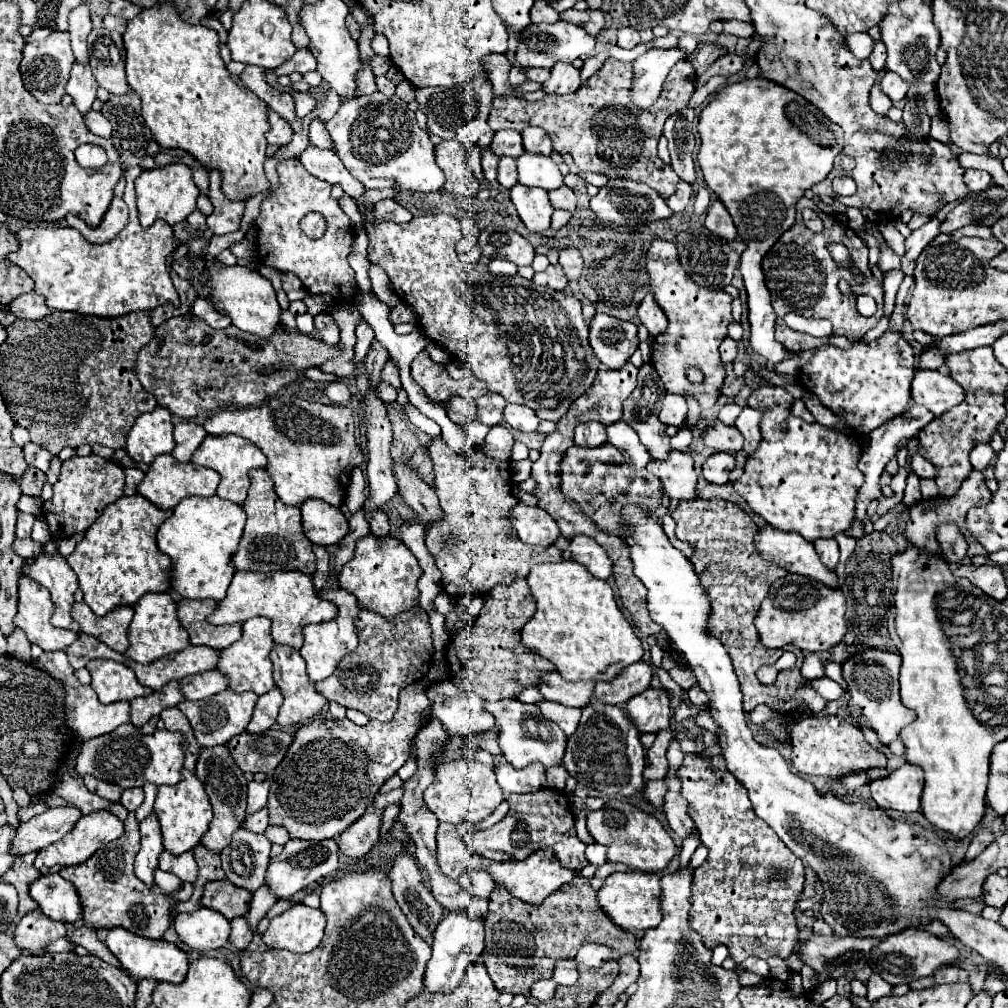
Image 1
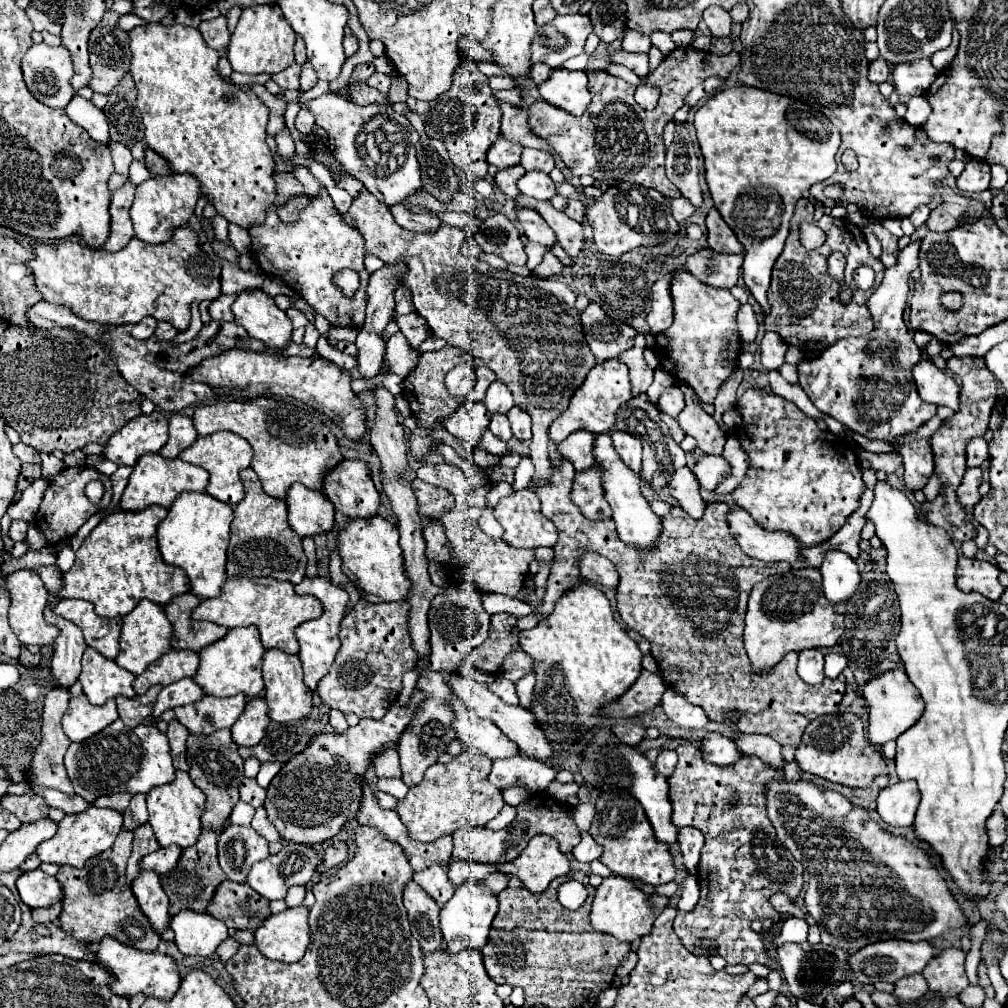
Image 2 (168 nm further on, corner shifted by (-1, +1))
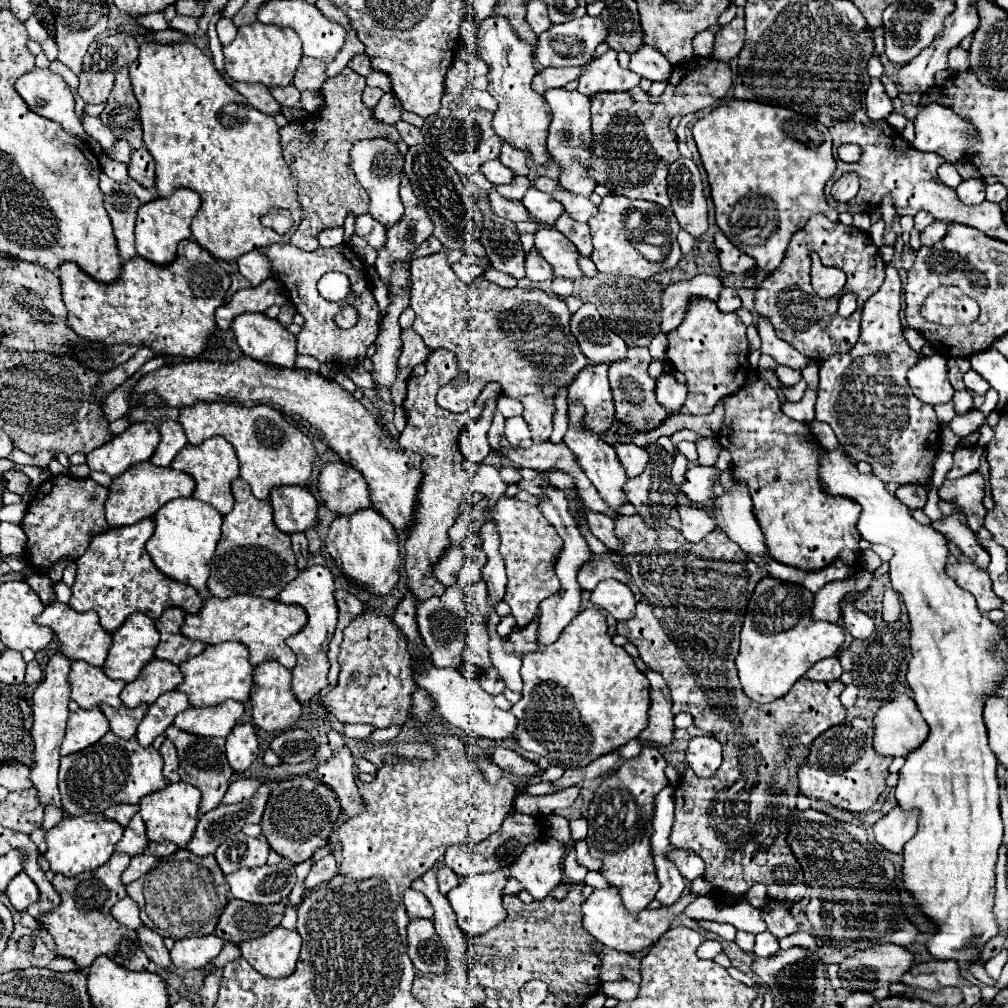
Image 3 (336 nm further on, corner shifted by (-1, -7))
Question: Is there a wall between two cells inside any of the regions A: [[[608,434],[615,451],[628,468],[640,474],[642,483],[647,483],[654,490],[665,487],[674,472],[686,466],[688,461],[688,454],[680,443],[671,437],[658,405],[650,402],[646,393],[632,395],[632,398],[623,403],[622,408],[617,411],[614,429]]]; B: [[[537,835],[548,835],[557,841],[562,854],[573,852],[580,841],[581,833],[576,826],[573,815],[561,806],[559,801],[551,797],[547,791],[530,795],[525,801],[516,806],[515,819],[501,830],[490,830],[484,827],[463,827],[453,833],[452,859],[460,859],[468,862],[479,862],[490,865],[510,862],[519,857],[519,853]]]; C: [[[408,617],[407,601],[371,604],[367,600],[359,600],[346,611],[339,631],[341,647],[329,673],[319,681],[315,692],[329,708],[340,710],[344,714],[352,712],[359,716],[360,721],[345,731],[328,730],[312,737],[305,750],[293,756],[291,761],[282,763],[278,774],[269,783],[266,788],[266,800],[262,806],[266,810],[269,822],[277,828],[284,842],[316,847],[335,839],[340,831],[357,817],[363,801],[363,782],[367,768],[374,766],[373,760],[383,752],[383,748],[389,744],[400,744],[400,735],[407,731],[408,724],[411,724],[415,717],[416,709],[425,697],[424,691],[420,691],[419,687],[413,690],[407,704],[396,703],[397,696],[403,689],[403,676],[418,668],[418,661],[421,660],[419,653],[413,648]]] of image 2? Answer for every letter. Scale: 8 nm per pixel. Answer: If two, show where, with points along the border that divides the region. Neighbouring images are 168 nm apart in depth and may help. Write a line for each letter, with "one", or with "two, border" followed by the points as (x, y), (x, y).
A: two, border (614, 429), (631, 433), (641, 444), (640, 473)
B: one
C: two, border (395, 703), (379, 719), (360, 719)

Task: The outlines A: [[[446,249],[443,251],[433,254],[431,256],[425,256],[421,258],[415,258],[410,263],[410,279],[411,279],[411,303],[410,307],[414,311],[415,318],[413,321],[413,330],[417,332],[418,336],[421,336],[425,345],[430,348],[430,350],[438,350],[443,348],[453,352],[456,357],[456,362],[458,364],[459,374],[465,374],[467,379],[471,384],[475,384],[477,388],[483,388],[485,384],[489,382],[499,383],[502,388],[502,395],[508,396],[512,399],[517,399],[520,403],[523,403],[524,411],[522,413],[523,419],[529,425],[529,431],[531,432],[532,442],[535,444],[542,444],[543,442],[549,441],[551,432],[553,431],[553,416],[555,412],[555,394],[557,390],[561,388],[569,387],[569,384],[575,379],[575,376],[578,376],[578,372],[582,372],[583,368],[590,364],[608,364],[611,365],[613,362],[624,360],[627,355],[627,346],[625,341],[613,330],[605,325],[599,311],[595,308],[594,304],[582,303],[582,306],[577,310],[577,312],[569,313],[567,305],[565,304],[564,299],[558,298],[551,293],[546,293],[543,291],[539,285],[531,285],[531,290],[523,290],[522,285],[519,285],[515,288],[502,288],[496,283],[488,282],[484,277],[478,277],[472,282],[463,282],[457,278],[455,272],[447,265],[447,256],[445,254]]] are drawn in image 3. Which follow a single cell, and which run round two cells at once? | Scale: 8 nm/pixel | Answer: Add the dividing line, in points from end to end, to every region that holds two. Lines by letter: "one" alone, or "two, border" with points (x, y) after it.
A: two, border (572, 315), (568, 324), (570, 333), (576, 339), (580, 351), (589, 362)

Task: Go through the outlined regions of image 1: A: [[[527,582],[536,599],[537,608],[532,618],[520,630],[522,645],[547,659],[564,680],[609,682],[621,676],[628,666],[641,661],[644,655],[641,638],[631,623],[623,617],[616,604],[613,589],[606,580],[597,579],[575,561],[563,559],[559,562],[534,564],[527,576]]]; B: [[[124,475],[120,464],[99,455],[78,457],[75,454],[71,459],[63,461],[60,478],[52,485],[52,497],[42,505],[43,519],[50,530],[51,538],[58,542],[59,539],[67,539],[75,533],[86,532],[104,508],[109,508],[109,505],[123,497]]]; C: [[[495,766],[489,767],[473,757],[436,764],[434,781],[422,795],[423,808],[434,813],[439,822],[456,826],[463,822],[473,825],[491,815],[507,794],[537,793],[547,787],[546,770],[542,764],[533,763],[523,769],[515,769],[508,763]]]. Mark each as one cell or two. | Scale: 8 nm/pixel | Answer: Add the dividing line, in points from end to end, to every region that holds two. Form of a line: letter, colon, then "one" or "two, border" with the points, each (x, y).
A: one
B: one
C: two, border (495, 768), (494, 776), (496, 782), (505, 795)

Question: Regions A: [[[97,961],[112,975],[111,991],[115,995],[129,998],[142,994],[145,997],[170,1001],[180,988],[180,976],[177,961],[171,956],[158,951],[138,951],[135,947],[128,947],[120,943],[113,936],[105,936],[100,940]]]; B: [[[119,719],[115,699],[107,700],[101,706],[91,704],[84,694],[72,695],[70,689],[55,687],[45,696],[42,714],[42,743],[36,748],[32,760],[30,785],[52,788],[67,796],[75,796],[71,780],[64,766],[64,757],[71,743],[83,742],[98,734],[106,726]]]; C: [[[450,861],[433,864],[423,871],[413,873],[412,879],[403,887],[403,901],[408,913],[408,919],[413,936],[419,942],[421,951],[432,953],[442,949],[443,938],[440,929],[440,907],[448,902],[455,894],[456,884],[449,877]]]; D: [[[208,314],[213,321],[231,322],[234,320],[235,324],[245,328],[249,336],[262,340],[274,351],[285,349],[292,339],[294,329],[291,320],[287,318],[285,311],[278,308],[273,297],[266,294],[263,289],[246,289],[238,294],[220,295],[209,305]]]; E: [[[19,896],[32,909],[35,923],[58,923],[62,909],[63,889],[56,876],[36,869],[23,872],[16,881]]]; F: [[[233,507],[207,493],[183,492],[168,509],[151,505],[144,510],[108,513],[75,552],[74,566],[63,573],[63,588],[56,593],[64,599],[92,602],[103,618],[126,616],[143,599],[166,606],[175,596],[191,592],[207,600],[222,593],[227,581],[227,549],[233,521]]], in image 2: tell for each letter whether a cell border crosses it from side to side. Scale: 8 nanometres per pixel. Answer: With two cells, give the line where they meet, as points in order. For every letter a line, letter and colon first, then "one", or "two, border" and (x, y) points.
A: one
B: two, border (72, 695), (68, 699), (61, 719), (62, 729), (72, 742)
C: two, border (411, 879), (426, 893), (439, 907)
D: two, border (237, 294), (230, 306), (233, 319)
E: two, border (61, 903), (57, 902), (48, 907), (35, 907), (32, 909)
F: two, border (168, 509), (165, 517), (156, 526), (158, 551), (168, 563), (184, 572), (190, 591)

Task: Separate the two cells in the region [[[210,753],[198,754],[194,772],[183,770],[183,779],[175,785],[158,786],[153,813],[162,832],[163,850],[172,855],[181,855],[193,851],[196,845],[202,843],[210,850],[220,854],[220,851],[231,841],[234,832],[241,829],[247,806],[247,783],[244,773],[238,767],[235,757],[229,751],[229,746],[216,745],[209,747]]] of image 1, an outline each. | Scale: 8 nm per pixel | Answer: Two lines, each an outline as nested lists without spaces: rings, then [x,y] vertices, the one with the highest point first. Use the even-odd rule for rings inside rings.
[[[227,744],[209,748],[210,753],[198,754],[193,773],[202,783],[213,811],[213,818],[211,818],[210,826],[207,827],[206,833],[202,836],[201,843],[220,854],[220,851],[231,841],[234,832],[237,832],[237,829],[241,829],[241,824],[245,818],[247,783],[249,781],[244,777],[242,769],[238,767],[235,757],[232,757]]]
[[[183,770],[183,779],[175,785],[157,787],[153,813],[162,832],[163,850],[172,855],[193,851],[201,843],[202,836],[213,818],[212,806],[202,783],[192,771]]]

